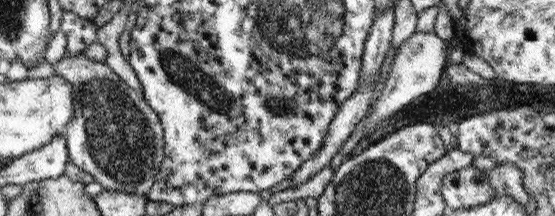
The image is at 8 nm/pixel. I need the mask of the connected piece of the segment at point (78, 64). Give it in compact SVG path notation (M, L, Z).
M82 54L75 57L63 57L55 66L55 72L59 77L65 79L65 83L71 85L73 111L71 121L66 125L63 131L65 137L65 144L67 147L68 160L78 167L81 171L88 173L92 177L92 181L99 183L103 190L107 191L122 191L123 193L134 193L135 195L142 196L144 193L148 193L151 189L154 178L156 177L156 171L159 167L159 162L163 157L161 151L162 145L162 127L158 123L158 117L156 113L147 105L147 102L142 97L142 93L139 90L128 87L123 81L119 80L119 77L109 69L107 63L100 61L92 61L89 58L85 58Z

